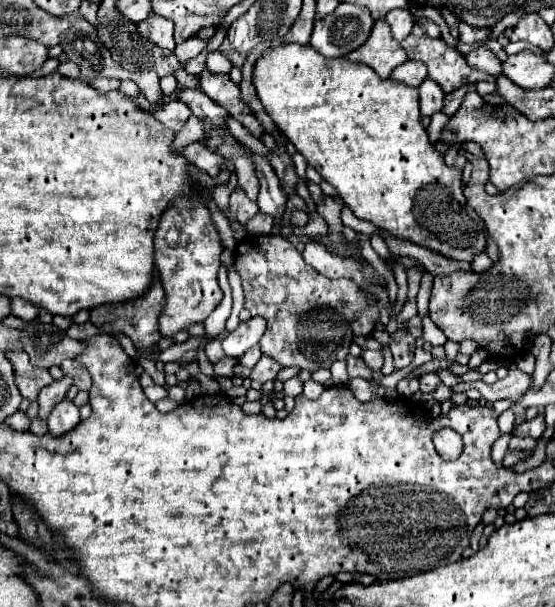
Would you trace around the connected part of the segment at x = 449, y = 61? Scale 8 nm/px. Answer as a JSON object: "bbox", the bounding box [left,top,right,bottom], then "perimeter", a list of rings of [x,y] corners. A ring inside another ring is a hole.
{"bbox":[401,20,495,92],"perimeter":[[[415,20],[415,26],[413,26],[411,34],[401,42],[401,46],[405,48],[409,60],[417,60],[417,62],[423,62],[423,64],[427,66],[429,78],[435,80],[435,82],[443,88],[443,92],[453,92],[453,90],[457,90],[457,88],[463,86],[463,84],[475,84],[475,82],[481,82],[481,80],[485,80],[485,82],[495,82],[495,76],[491,76],[491,74],[487,74],[487,72],[479,72],[477,68],[471,68],[471,66],[467,64],[465,56],[463,56],[457,48],[449,46],[449,44],[447,44],[445,40],[441,40],[441,38],[429,38],[429,36],[423,32],[423,28],[421,28],[421,20]]]}

